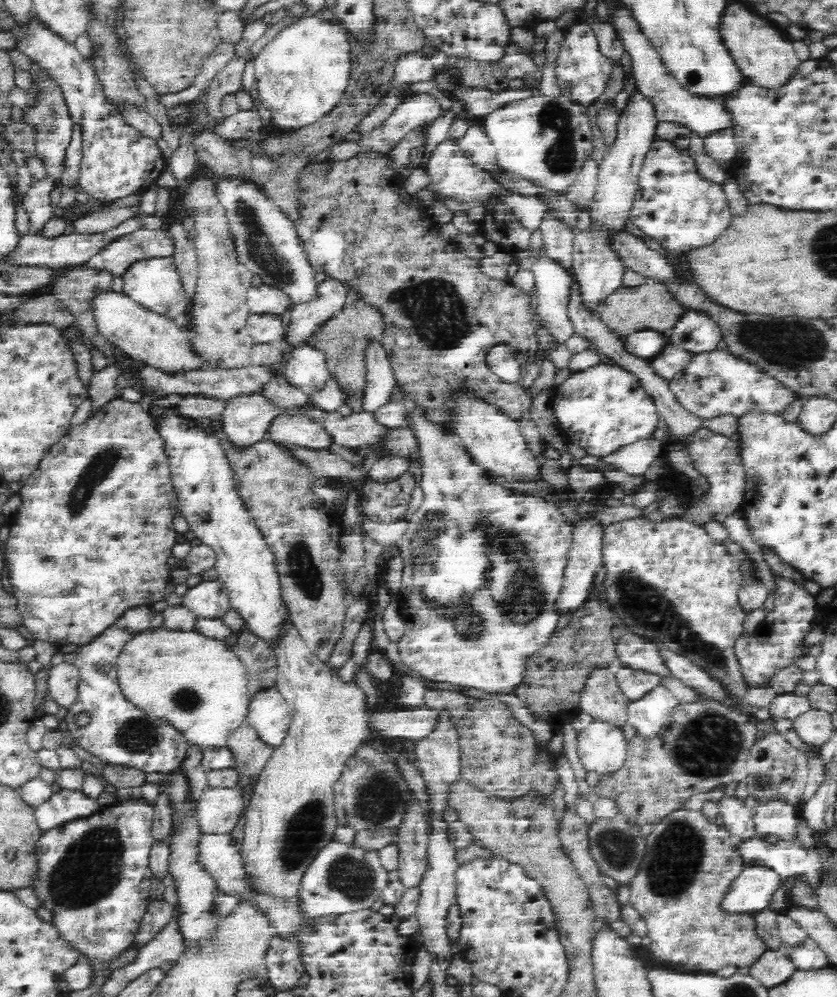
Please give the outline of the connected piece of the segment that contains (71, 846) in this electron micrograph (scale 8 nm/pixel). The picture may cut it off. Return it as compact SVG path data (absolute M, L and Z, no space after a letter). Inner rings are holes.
M143 798L127 801L120 800L113 807L102 809L102 812L98 816L100 816L100 820L92 820L89 817L82 818L82 820L66 822L61 826L43 831L38 842L36 842L36 854L39 866L38 876L36 876L36 880L32 882L31 886L39 900L39 906L50 910L51 917L53 918L51 923L59 930L61 937L68 942L72 942L71 945L77 948L91 962L92 980L94 979L94 973L106 967L115 957L118 957L133 946L134 934L136 934L144 912L146 912L146 906L150 902L150 880L153 878L151 868L149 867L149 852L150 848L152 848L152 842L154 842L153 834L151 833L154 817L153 806L150 806Z

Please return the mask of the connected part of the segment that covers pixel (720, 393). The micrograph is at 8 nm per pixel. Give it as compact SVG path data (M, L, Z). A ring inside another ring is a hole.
M723 346L712 352L693 355L668 384L684 409L703 419L716 418L722 414L738 417L749 411L781 414L796 396L778 379L764 373L758 366L739 359Z

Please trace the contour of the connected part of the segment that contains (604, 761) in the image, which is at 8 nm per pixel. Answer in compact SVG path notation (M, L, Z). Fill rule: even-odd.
M593 720L578 735L578 757L586 771L594 771L602 777L610 775L619 770L626 761L628 753L628 742L622 733L622 727L610 724L604 720Z

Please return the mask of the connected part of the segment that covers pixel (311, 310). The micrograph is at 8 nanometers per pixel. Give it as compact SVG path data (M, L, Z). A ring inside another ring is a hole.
M327 279L319 283L313 300L296 304L291 310L284 339L294 348L301 346L318 327L342 311L349 292L338 280Z

